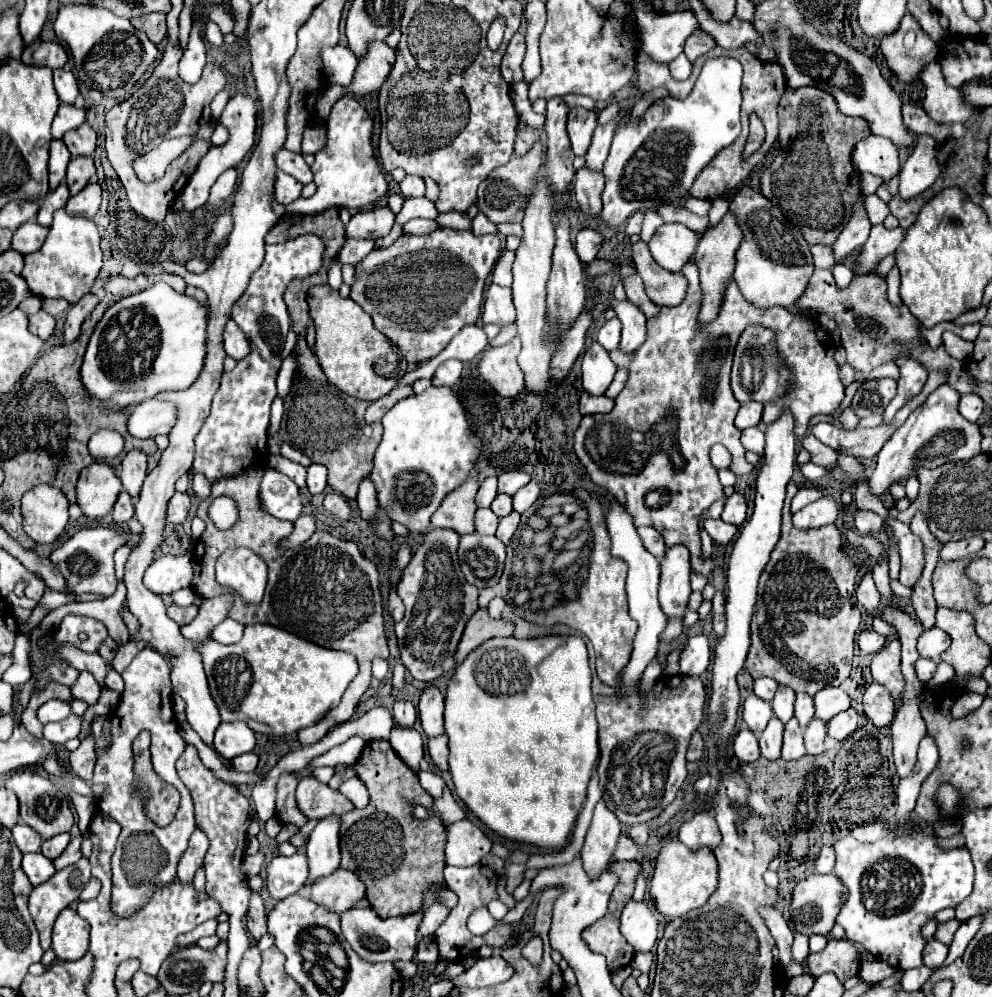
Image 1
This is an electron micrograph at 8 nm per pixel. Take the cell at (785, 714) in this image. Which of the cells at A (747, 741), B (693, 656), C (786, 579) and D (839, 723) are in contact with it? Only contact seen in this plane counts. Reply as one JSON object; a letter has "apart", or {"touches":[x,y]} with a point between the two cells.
{"A":"apart","B":"apart","C":{"touches":[788,686]},"D":"apart"}

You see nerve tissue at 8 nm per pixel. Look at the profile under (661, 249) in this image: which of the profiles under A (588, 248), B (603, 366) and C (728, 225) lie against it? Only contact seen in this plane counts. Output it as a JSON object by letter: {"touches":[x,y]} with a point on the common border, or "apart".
{"A":"apart","B":"apart","C":{"touches":[696,246]}}

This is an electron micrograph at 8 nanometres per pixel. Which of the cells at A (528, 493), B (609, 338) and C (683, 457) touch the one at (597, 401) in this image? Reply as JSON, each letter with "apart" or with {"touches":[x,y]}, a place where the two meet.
{"A":"apart","B":"apart","C":{"touches":[601,413]}}

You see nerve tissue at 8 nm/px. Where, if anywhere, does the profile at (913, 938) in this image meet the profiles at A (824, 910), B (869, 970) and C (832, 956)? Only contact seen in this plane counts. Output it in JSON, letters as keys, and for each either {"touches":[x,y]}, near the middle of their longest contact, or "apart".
{"A":{"touches":[844,898]},"B":{"touches":[886,962]},"C":{"touches":[853,942]}}

